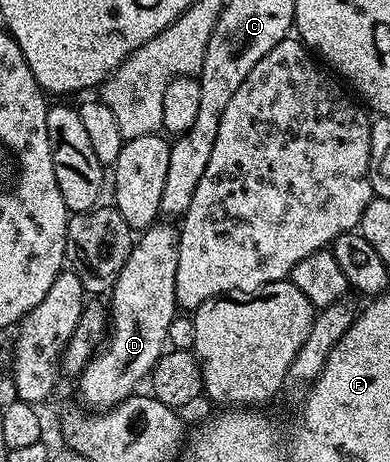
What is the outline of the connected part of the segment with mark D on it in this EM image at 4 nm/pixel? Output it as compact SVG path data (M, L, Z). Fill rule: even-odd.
M156 223L142 230L134 238L129 259L125 259L125 267L121 267L121 275L117 275L115 285L109 290L109 328L105 344L96 352L82 373L78 374L79 397L82 404L91 411L111 409L126 401L136 392L139 384L146 382L151 375L151 368L157 359L168 348L167 336L169 323L177 316L175 303L175 284L177 283L177 255L179 254L179 230L173 224Z

